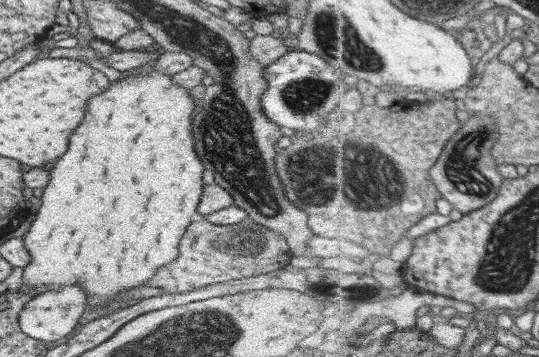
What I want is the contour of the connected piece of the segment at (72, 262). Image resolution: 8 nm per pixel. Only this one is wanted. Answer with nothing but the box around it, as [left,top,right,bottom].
[21,62,204,313]

